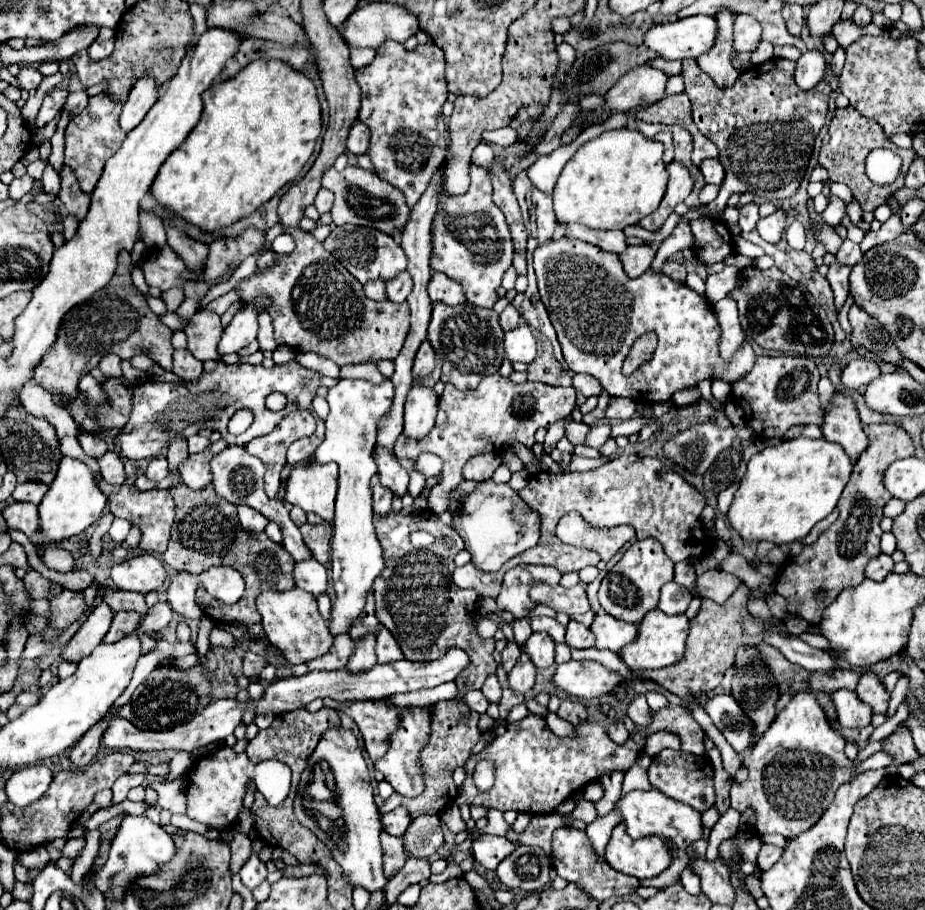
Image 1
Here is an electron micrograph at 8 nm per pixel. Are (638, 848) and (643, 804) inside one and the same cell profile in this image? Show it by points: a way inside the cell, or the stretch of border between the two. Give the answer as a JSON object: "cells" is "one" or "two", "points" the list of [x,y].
{"cells":"two","points":[[622,821],[625,823],[628,835],[630,835],[632,839],[643,839],[644,837],[656,836],[667,840],[667,842],[671,843],[672,845]]}

